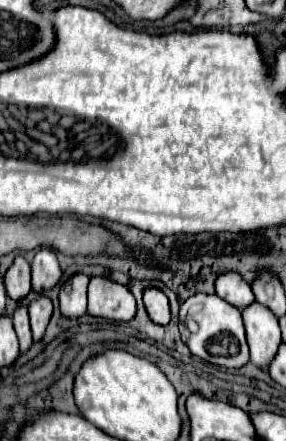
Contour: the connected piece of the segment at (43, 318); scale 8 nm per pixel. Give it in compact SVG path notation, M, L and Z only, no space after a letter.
M39 296L39 300L29 304L29 318L31 318L31 332L33 332L33 342L41 342L45 328L51 320L53 314L53 304L47 296Z

